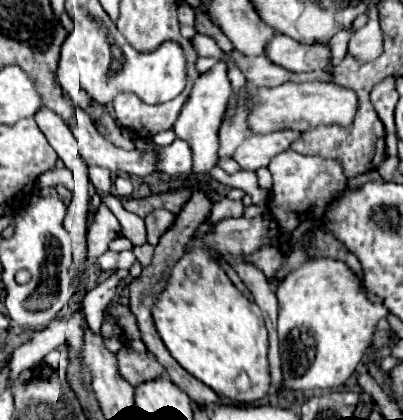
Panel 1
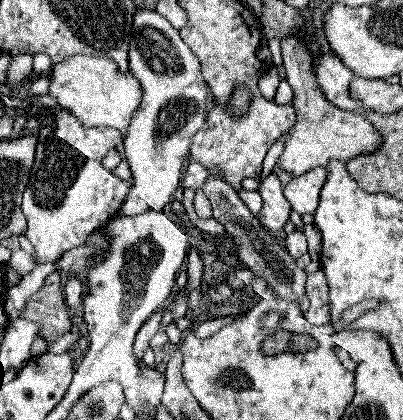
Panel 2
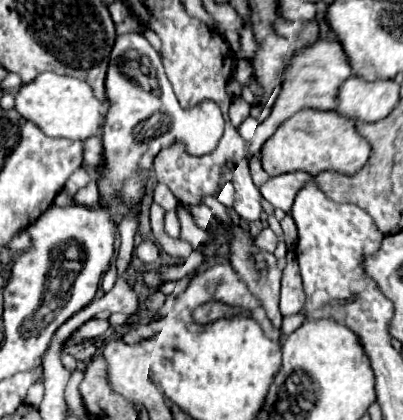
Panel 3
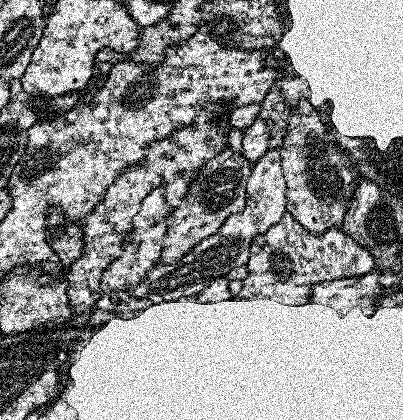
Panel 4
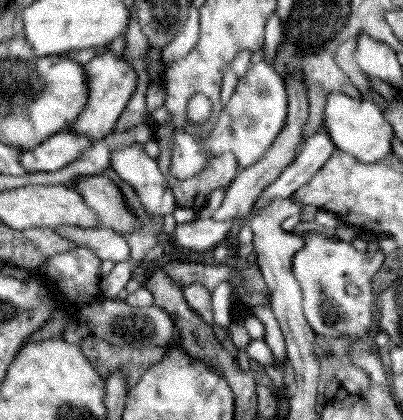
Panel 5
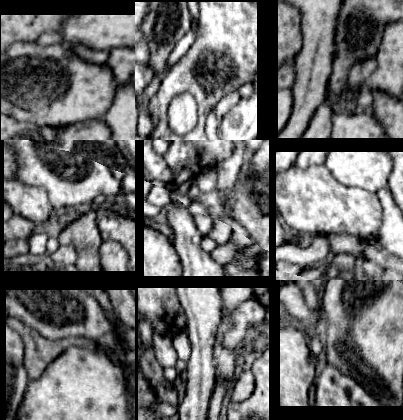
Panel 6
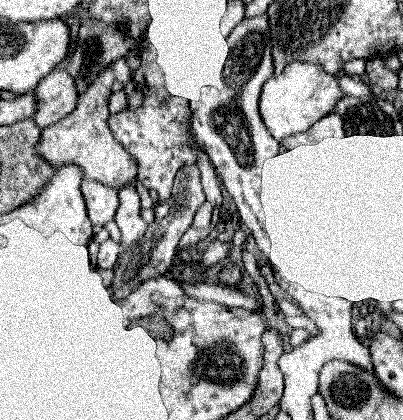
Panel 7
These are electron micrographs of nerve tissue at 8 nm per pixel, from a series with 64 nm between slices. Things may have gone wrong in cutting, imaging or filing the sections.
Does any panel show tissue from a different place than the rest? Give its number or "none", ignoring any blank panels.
4

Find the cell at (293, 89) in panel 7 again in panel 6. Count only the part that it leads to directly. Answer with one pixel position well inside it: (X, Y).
(357, 160)

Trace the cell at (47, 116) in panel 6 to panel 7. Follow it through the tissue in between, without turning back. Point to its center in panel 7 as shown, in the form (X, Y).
(11, 57)

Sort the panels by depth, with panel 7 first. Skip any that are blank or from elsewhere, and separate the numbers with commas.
7, 2, 3, 1, 5, 6

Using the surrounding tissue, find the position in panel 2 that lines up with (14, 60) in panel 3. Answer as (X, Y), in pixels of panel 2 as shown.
(39, 42)

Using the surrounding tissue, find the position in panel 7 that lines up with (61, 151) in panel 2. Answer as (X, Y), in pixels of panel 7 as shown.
(375, 131)

